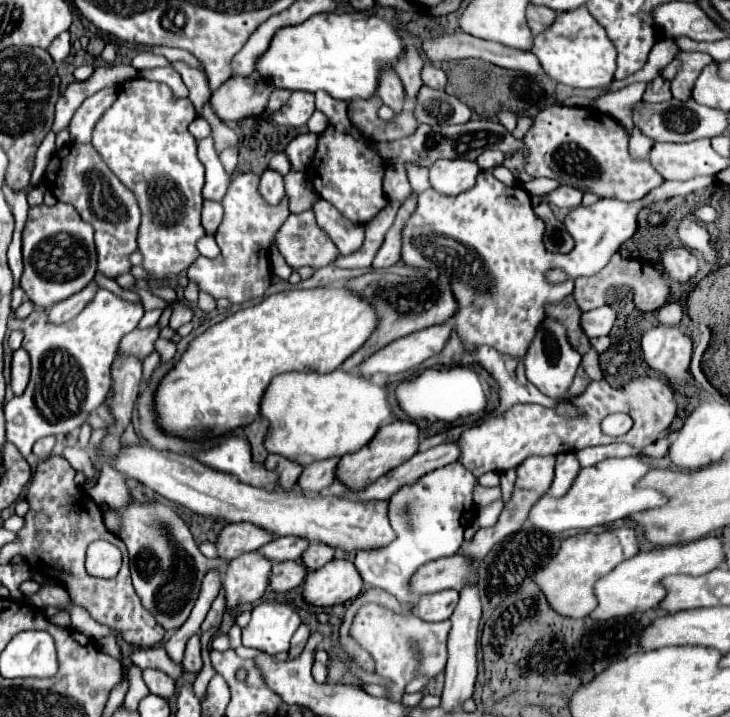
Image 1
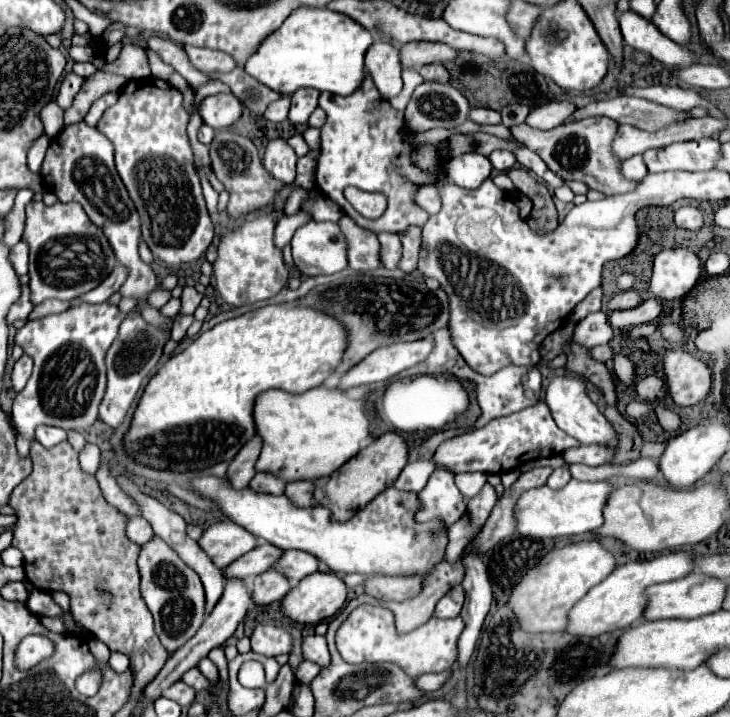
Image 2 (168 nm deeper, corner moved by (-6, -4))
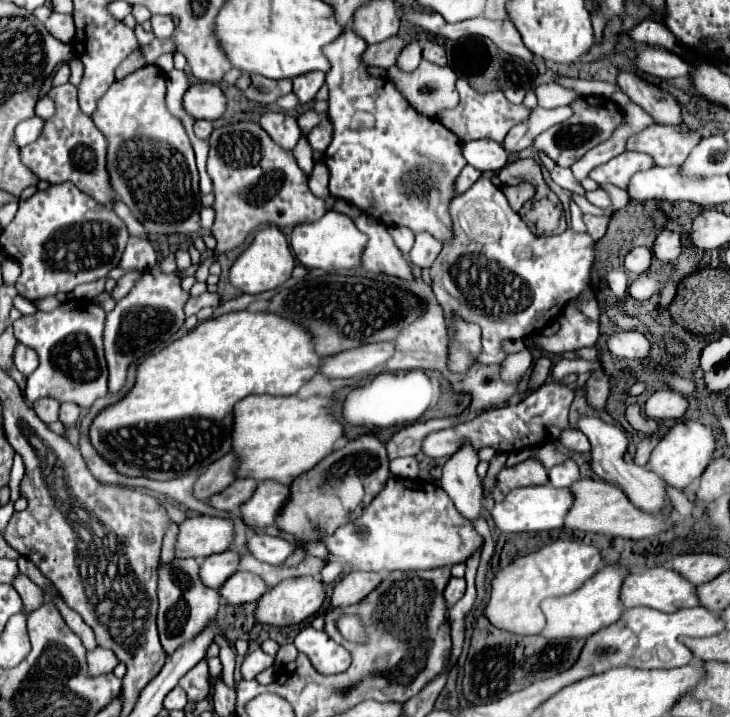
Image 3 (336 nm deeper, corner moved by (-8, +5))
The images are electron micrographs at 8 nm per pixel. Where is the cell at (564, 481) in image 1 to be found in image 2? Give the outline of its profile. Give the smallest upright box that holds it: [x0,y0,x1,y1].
[547,466,571,488]

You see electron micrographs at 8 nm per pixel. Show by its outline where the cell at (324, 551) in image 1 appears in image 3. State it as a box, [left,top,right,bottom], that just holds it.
[245,533,295,565]

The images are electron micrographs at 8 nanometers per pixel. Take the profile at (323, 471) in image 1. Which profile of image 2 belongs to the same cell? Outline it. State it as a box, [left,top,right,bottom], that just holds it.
[285,480,315,506]

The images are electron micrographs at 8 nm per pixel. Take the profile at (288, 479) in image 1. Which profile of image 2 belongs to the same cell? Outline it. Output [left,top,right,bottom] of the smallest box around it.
[249,472,287,494]

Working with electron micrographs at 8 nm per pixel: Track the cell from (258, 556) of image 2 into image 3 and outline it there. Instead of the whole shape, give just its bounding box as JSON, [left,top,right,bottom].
[199,551,239,589]

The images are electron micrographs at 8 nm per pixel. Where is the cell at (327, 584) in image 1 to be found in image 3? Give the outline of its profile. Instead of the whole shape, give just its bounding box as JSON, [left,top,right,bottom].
[253,577,325,625]

